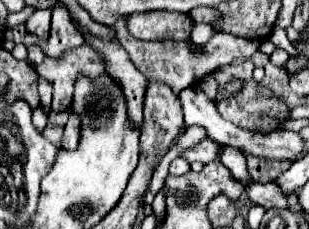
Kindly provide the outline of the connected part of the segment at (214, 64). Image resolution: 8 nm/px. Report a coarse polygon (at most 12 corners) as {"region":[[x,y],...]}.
{"region":[[124,20],[118,42],[144,76],[178,96],[210,72],[250,58],[258,40],[214,34],[190,42],[136,40]]}

